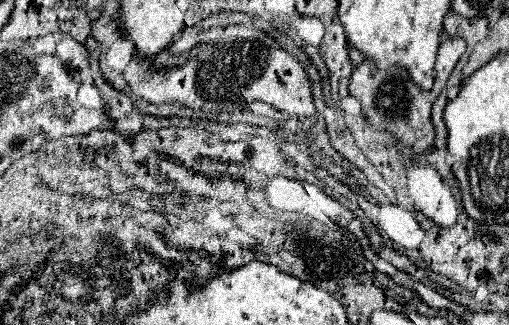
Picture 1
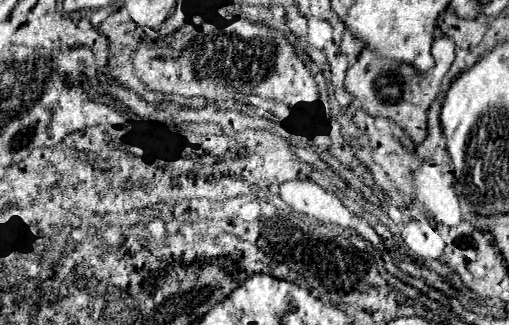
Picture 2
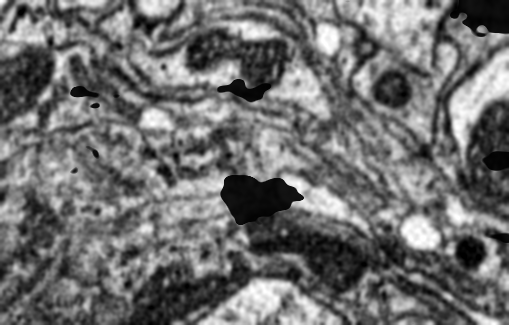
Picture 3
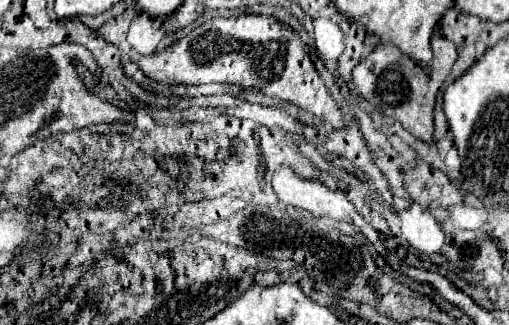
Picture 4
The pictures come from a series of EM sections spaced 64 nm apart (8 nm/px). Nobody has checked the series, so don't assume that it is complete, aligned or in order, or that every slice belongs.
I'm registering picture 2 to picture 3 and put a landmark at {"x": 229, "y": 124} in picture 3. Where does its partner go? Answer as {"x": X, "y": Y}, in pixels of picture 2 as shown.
{"x": 236, "y": 129}

